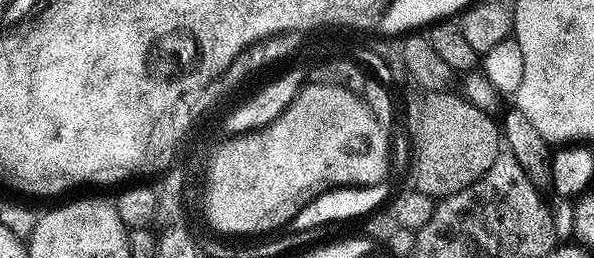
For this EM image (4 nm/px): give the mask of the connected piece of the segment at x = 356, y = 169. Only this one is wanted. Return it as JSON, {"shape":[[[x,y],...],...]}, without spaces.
{"shape":[[[305,85],[274,122],[254,131],[256,137],[229,145],[218,157],[209,192],[209,217],[212,217],[213,225],[221,226],[221,229],[250,229],[250,226],[256,226],[266,210],[276,214],[280,205],[295,200],[300,193],[308,194],[322,187],[382,184],[391,160],[385,155],[385,140],[378,129],[380,123],[358,94],[343,87]]]}

